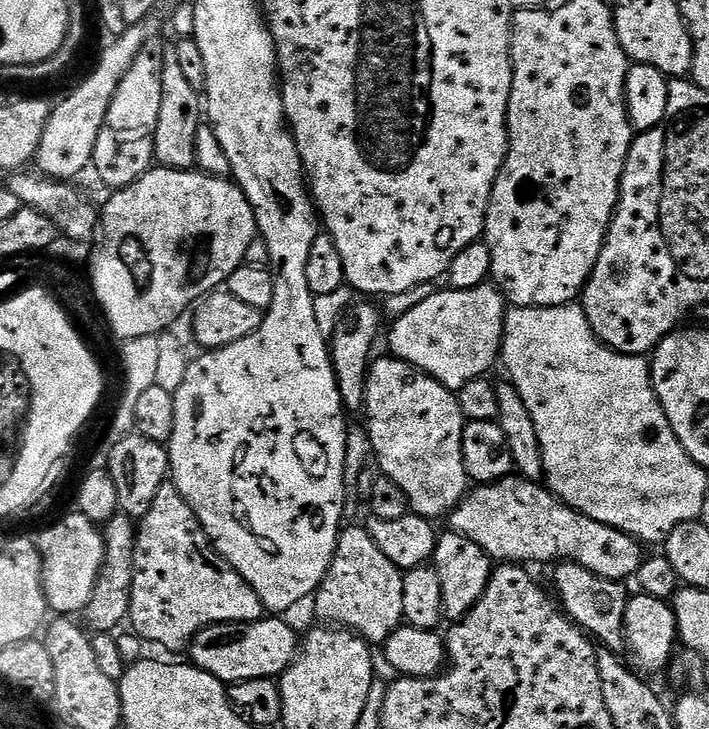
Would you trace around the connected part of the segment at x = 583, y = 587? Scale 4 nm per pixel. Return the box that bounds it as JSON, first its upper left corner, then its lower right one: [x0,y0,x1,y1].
[552,562,630,653]

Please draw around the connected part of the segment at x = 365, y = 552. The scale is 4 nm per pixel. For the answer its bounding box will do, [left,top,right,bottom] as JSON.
[316,527,404,646]

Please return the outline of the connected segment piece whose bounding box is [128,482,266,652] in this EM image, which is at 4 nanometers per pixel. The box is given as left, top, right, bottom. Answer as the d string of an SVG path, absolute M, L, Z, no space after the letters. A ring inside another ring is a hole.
M165 482L162 490L158 490L157 496L154 497L154 503L150 505L150 510L146 510L146 514L139 517L138 520L136 549L134 550L134 586L130 594L130 610L128 611L131 631L135 632L141 640L147 642L149 645L161 644L162 647L176 652L179 648L187 649L191 645L192 639L203 628L208 628L211 624L249 624L261 619L265 615L265 612L266 609L263 602L258 598L258 594L254 594L254 590L250 590L248 583L217 554L216 547L210 542L210 538L204 532L204 527L198 522L194 510L190 510L186 498L182 498L182 494L176 489L176 485L171 482Z

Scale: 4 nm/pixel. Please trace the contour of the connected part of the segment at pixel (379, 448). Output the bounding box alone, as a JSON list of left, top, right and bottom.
[363,354,470,522]

